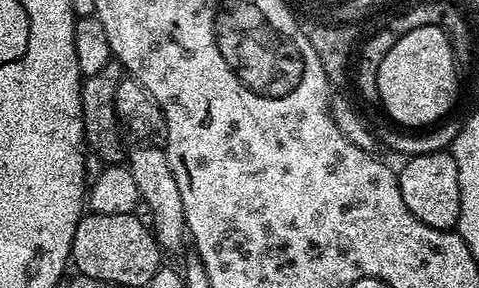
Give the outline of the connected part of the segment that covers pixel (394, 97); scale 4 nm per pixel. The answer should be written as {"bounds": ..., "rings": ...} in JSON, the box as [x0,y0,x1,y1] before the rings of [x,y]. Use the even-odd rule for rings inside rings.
{"bounds":[378,24,458,129],"rings":[[[427,24],[424,27],[404,31],[398,39],[394,41],[394,49],[390,49],[390,53],[386,53],[386,57],[382,60],[382,65],[378,65],[378,93],[380,94],[378,100],[379,106],[384,106],[385,113],[388,114],[394,122],[401,123],[399,126],[404,129],[428,129],[433,125],[439,124],[441,120],[448,115],[446,114],[447,111],[456,103],[456,83],[458,84],[457,66],[456,54],[452,49],[452,42],[449,39],[449,33],[444,29],[444,27],[437,24]]]}

